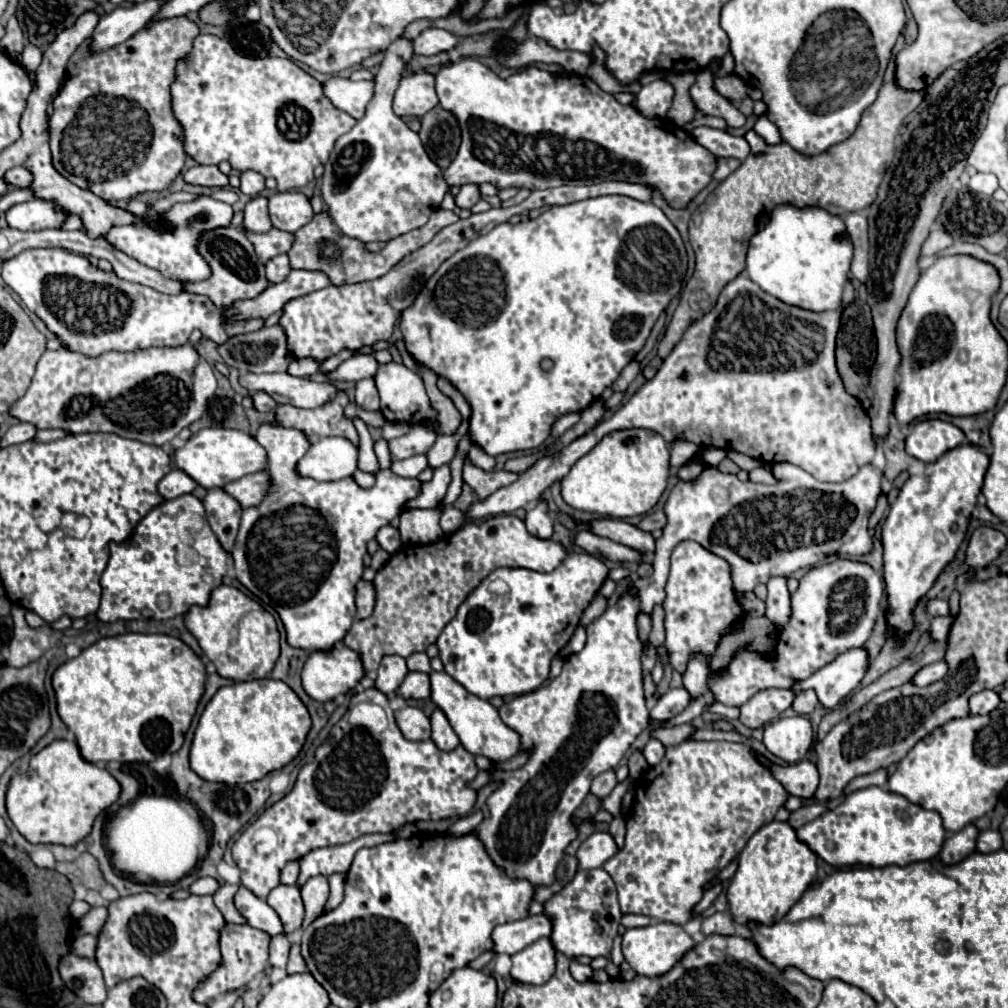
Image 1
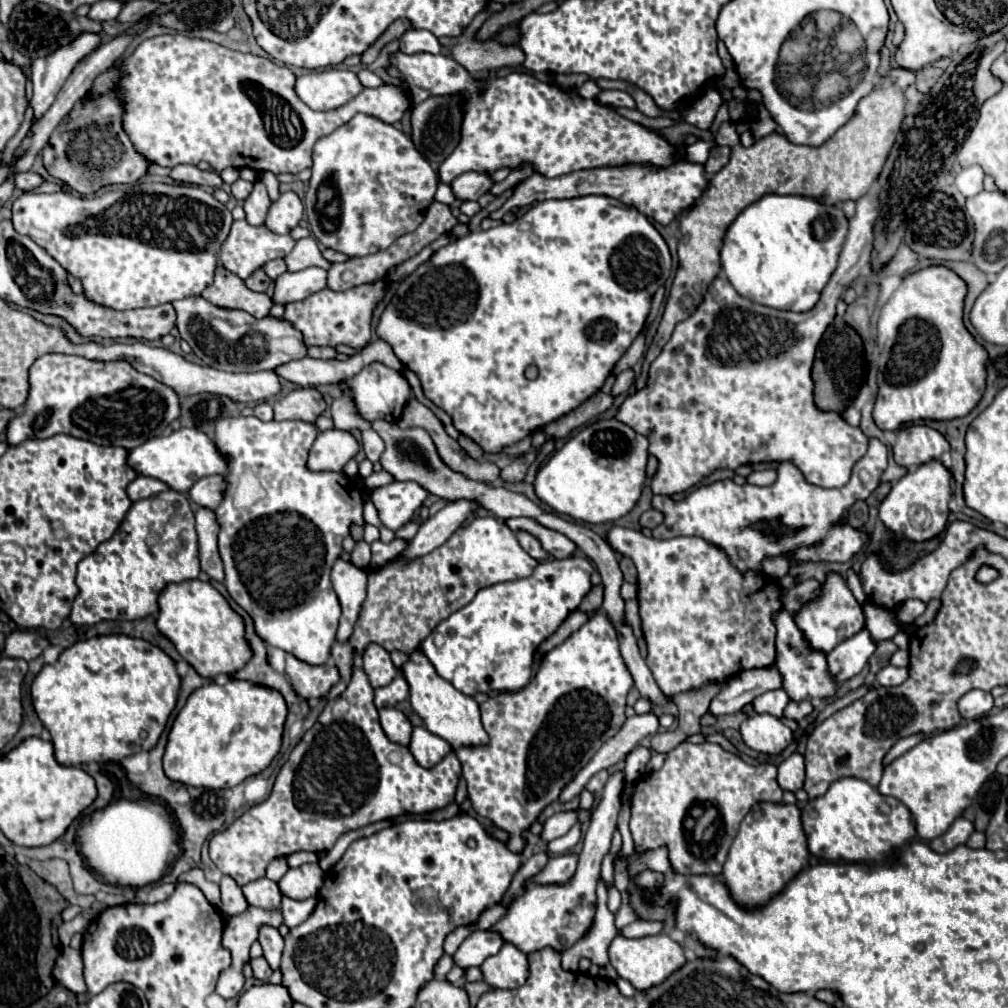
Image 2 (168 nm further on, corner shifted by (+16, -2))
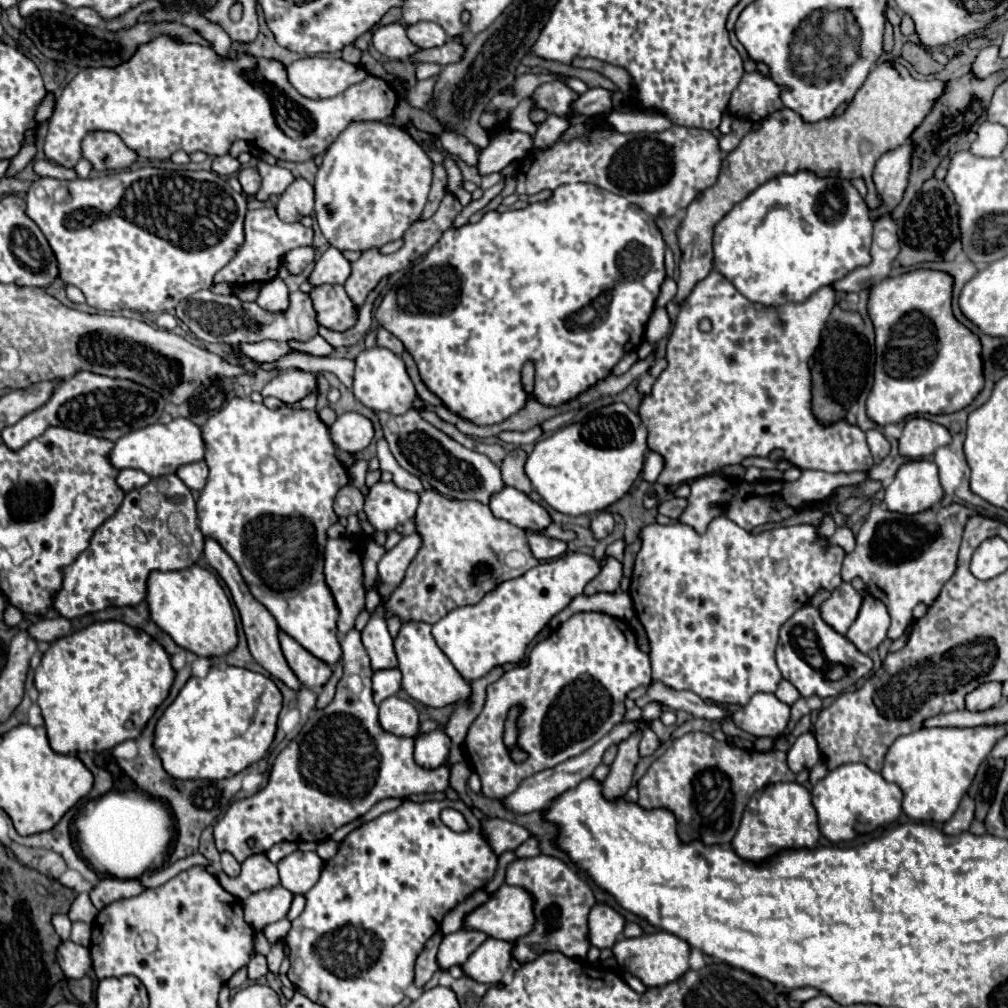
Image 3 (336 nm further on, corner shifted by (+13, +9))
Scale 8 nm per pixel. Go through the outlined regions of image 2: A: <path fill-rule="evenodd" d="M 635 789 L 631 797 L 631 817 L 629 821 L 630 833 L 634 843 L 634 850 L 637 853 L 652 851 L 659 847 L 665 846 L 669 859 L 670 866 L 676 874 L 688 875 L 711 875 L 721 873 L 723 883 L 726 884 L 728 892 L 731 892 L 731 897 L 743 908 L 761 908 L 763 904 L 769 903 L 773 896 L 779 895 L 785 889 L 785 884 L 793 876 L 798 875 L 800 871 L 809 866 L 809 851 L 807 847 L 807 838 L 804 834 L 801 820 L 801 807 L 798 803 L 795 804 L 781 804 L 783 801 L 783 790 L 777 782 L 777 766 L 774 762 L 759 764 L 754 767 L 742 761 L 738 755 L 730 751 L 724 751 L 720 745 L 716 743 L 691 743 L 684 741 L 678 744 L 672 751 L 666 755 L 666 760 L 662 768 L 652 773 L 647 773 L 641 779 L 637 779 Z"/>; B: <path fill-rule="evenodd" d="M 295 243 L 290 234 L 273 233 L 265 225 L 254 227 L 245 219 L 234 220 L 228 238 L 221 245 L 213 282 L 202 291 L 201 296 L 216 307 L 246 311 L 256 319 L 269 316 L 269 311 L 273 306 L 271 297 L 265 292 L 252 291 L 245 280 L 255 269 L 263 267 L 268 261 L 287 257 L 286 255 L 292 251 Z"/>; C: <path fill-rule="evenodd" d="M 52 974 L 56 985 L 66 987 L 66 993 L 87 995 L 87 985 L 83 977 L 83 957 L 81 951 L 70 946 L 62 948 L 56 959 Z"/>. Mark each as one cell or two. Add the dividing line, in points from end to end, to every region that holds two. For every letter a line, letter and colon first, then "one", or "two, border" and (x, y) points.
A: two, border (780, 803), (762, 801), (748, 811), (731, 841), (721, 873)
B: two, border (220, 261), (226, 269), (244, 280)
C: one

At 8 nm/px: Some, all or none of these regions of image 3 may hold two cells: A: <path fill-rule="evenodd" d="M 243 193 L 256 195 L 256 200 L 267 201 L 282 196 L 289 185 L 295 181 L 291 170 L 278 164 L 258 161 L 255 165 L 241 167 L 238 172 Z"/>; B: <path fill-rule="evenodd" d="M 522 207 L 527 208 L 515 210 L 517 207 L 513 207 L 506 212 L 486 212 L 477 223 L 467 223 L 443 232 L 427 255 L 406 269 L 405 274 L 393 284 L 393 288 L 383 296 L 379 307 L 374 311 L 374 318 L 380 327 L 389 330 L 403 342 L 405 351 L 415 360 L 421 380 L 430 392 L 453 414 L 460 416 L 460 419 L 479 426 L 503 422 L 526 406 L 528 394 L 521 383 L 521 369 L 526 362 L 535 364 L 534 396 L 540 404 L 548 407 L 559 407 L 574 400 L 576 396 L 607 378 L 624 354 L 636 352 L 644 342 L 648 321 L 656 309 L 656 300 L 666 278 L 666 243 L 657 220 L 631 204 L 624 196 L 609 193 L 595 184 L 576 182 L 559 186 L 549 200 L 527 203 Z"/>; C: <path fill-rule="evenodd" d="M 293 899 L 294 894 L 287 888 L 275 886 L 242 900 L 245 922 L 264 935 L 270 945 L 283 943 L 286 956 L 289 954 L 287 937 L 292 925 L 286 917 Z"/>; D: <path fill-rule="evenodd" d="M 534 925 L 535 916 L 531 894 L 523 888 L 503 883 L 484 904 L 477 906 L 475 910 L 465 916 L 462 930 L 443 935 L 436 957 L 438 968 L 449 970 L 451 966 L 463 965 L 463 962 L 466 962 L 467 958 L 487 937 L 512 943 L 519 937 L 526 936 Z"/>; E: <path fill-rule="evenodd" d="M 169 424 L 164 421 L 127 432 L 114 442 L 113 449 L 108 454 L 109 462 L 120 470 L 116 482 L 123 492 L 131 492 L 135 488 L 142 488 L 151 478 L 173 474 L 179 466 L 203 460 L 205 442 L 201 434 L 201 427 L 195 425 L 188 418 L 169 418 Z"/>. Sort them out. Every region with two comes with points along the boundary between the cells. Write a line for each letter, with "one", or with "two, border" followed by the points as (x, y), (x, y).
A: two, border (254, 166), (257, 168), (261, 179), (256, 195)
B: one
C: two, border (285, 918), (282, 917), (268, 923), (258, 932)
D: two, border (462, 930), (479, 930), (487, 936)
E: two, border (120, 470), (133, 467), (144, 471), (151, 477)

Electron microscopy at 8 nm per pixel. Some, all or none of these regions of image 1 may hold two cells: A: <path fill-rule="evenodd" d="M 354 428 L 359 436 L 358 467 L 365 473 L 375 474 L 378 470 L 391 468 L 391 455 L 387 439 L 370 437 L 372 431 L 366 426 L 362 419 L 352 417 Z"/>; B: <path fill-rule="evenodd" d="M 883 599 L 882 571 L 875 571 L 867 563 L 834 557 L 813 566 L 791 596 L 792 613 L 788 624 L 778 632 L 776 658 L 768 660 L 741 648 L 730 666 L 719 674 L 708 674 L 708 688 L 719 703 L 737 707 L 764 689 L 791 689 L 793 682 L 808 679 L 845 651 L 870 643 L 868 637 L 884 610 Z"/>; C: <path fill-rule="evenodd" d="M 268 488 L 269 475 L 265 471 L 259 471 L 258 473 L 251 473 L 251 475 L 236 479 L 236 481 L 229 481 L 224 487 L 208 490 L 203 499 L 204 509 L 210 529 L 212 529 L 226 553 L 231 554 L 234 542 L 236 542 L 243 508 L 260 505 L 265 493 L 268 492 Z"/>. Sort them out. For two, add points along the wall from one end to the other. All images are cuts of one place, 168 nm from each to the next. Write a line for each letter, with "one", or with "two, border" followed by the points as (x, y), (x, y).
A: two, border (375, 439), (373, 451), (379, 469)
B: one
C: two, border (221, 489), (232, 497), (243, 507)

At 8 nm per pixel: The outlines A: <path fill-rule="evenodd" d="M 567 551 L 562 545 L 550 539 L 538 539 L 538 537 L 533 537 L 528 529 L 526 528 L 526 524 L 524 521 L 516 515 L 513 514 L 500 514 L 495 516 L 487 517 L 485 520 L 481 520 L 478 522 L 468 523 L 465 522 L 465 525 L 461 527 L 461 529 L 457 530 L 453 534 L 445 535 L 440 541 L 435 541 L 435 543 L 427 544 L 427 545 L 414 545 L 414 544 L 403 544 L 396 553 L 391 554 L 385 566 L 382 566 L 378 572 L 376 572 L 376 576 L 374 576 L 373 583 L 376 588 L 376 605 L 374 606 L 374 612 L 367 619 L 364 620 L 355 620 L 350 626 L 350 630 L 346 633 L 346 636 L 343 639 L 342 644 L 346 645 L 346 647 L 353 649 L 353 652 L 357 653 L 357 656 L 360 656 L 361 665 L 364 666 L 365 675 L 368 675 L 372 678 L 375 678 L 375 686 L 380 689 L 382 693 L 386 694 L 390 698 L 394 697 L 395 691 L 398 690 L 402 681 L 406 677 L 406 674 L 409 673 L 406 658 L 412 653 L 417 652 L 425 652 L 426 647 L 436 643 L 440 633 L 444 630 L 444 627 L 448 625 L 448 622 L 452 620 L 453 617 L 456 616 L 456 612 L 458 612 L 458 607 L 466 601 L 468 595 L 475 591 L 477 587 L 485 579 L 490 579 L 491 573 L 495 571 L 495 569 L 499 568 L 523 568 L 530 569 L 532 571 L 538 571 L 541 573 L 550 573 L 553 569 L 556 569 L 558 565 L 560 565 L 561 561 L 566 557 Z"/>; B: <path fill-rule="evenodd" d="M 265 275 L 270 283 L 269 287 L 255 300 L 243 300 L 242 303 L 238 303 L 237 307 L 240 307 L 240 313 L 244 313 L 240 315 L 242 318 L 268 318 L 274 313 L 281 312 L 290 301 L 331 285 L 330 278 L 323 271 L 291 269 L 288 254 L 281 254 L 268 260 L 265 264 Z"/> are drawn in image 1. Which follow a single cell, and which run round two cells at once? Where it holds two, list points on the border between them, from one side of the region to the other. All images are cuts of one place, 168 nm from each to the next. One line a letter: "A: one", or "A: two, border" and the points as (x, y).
A: two, border (405, 658), (399, 654), (387, 654), (378, 663), (375, 678)
B: two, border (293, 270), (284, 280), (270, 284)

